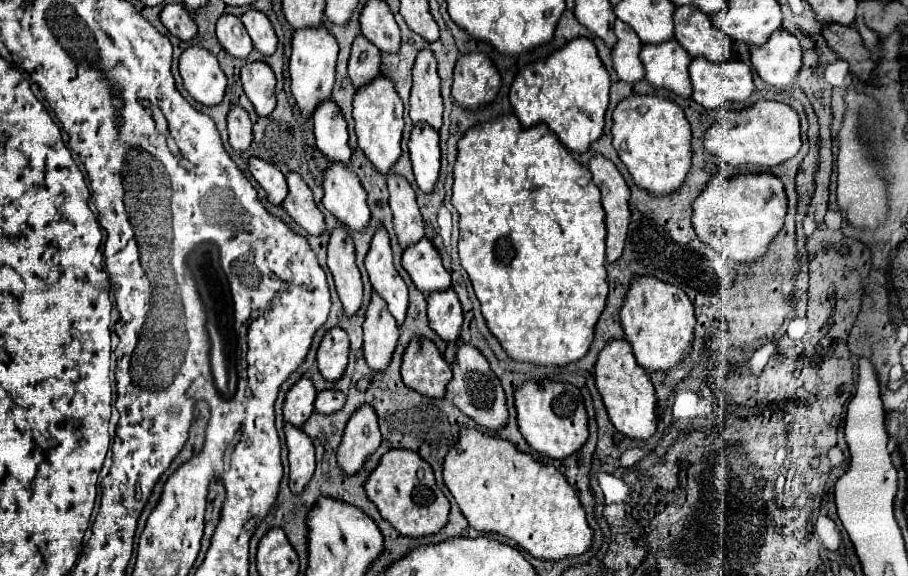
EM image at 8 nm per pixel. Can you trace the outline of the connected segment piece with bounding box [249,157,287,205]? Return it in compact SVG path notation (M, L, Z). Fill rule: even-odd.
M249 157L249 171L255 177L255 181L267 191L269 201L275 205L281 205L283 199L287 197L285 175L275 165L271 165L259 157Z

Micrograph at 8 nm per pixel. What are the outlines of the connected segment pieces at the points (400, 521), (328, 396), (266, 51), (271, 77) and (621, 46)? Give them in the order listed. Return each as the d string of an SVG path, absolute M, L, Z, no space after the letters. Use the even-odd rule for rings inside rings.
M389 449L363 483L367 497L375 503L381 517L407 537L425 537L445 527L449 517L449 501L437 487L433 469L415 451Z
M333 389L319 391L315 397L315 411L323 413L323 415L335 413L335 411L339 411L339 407L343 407L343 399L345 399L345 395L341 391L333 391Z
M249 9L247 13L243 13L241 17L251 41L253 41L253 47L257 51L261 51L263 55L271 55L275 53L275 47L277 47L277 35L273 31L273 25L271 21L257 9Z
M263 61L247 63L241 69L241 83L243 83L245 95L255 105L255 111L263 117L271 115L271 111L275 109L275 73L273 69Z
M621 19L615 21L613 29L617 35L617 43L611 47L611 59L613 59L613 67L615 67L617 75L623 81L643 79L645 71L643 71L643 65L639 61L641 41L639 41L637 33L627 23L623 23Z

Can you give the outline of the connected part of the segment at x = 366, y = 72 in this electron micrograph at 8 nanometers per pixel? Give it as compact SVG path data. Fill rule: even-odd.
M359 35L353 41L349 55L349 77L355 83L355 89L375 79L381 71L379 67L381 67L381 51L367 37Z

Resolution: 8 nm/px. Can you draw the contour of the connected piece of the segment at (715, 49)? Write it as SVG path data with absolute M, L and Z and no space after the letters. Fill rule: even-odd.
M681 5L681 7L675 9L673 19L675 19L675 39L681 43L681 47L691 57L703 55L703 57L707 57L709 61L715 61L715 63L723 63L723 61L729 61L733 57L733 41L711 21L709 15L705 15L697 7Z

